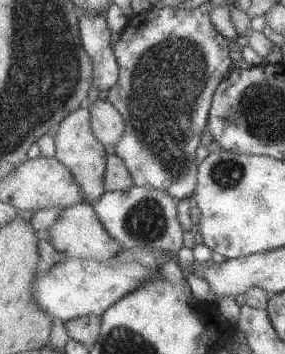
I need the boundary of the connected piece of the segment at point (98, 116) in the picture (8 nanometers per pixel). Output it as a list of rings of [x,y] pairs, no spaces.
[[[97,98],[93,104],[84,107],[90,109],[91,128],[94,129],[95,136],[105,146],[114,147],[125,132],[123,116],[109,100]]]

